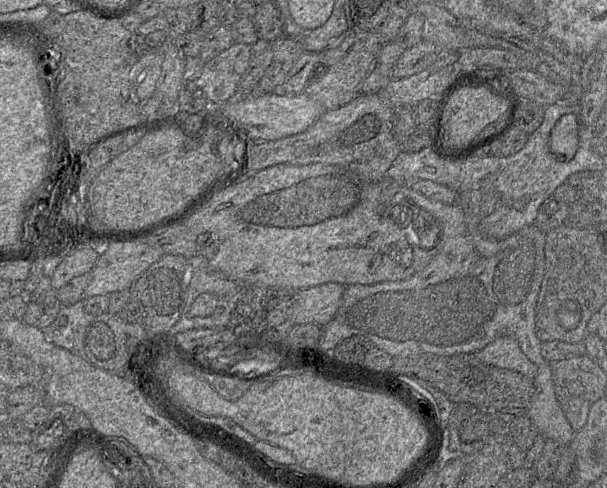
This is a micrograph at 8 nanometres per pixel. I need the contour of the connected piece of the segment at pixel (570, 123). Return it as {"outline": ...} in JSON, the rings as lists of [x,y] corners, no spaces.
{"outline":[[[568,114],[562,116],[552,128],[549,140],[550,151],[556,156],[564,156],[566,160],[574,157],[579,147],[579,115]]]}

